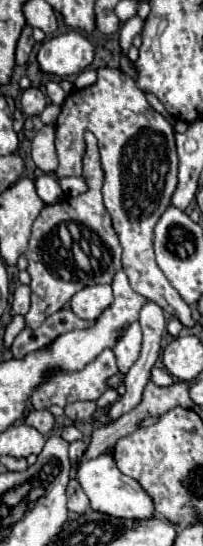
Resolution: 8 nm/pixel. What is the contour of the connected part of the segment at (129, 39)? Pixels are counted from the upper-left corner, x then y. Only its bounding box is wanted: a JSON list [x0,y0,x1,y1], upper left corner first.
[119,17,145,55]

